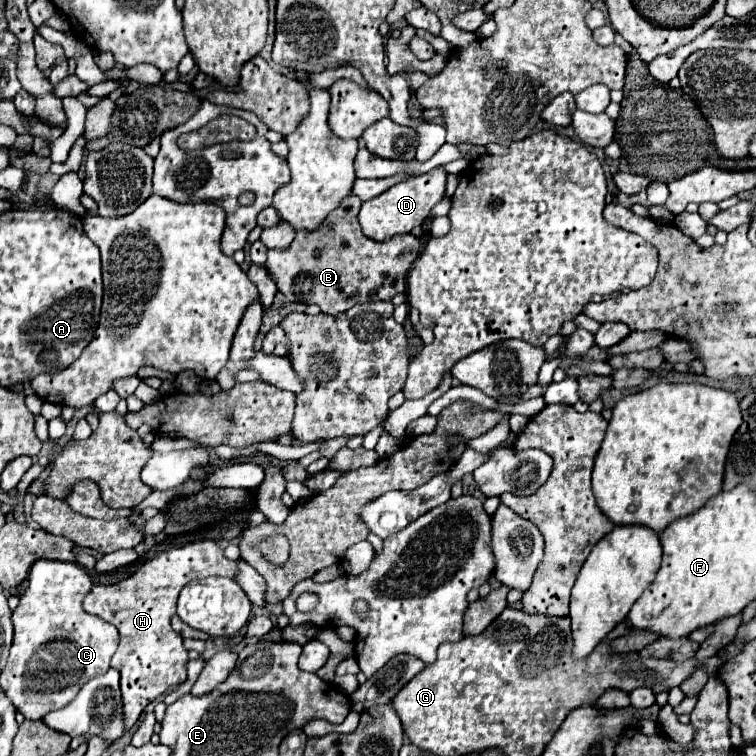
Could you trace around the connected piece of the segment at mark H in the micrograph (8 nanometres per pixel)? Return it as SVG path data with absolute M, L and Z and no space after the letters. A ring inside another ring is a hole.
M199 540L191 542L179 548L165 550L157 554L155 558L147 560L133 576L127 580L121 580L111 586L93 586L91 592L83 600L83 608L87 614L99 616L107 622L111 622L119 630L119 648L111 660L111 666L121 672L121 694L123 694L123 710L125 710L125 728L133 728L133 724L139 720L141 712L149 702L153 702L157 696L171 692L177 688L177 684L183 684L187 678L187 650L183 648L183 638L171 628L171 616L175 614L175 602L185 584L199 578L209 576L225 576L225 578L237 578L237 562L225 558L223 548L215 540Z

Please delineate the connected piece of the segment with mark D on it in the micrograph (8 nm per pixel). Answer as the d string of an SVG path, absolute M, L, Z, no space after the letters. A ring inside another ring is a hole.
M439 166L427 174L407 178L407 180L395 184L393 188L389 188L387 192L383 192L381 196L375 196L375 198L363 202L361 212L359 212L359 224L363 228L363 234L371 240L385 242L397 234L411 232L415 226L423 224L429 218L433 206L437 202L441 202L441 198L445 196L445 182L447 182L447 172Z

